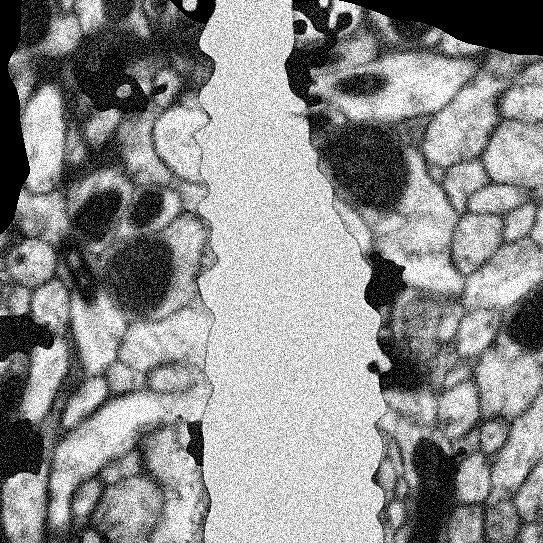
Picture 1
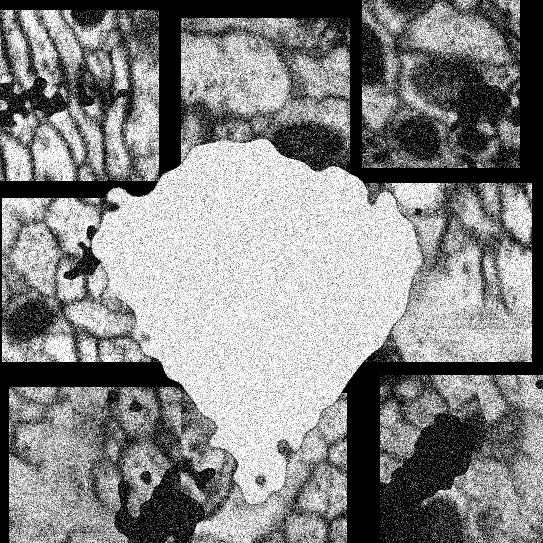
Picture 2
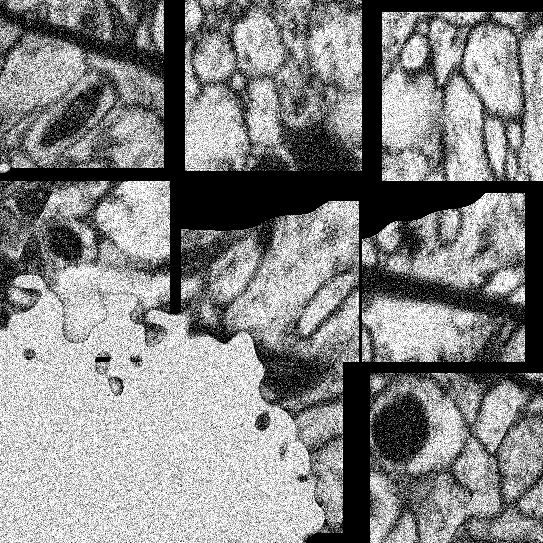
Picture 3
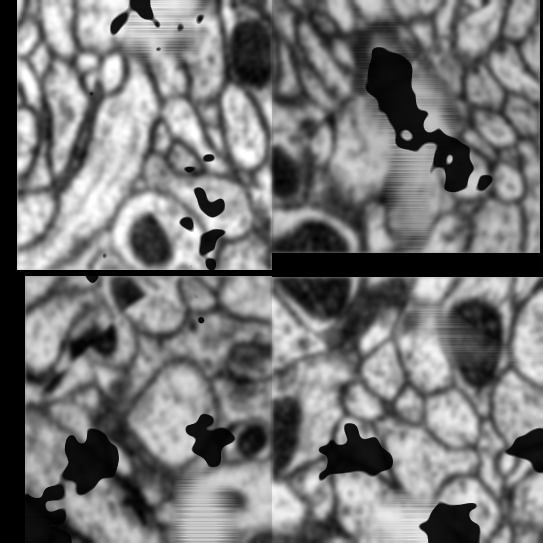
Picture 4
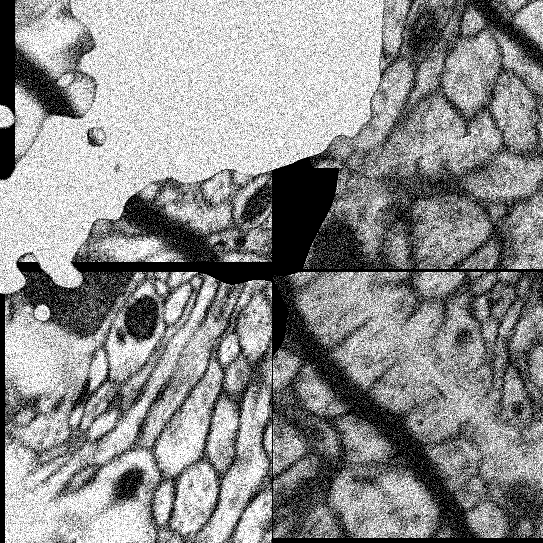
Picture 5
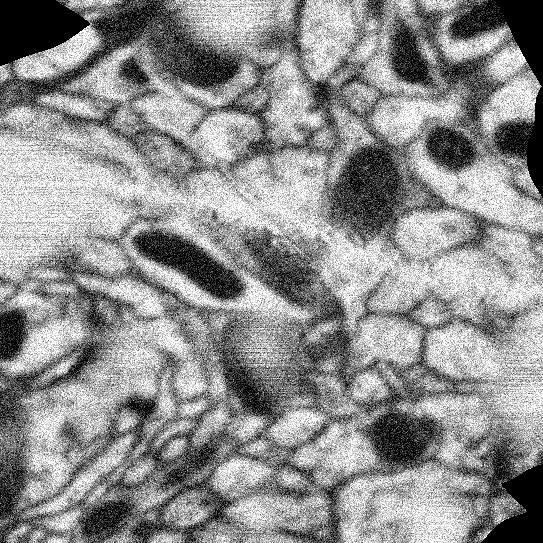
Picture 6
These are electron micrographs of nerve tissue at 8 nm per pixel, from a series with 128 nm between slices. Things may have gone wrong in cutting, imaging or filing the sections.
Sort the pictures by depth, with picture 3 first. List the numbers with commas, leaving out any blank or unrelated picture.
3, 4, 1, 6, 5, 2

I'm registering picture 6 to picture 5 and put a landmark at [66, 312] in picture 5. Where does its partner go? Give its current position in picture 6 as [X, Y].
[21, 446]

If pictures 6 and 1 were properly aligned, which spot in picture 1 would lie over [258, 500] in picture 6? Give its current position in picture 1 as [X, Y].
[493, 477]

